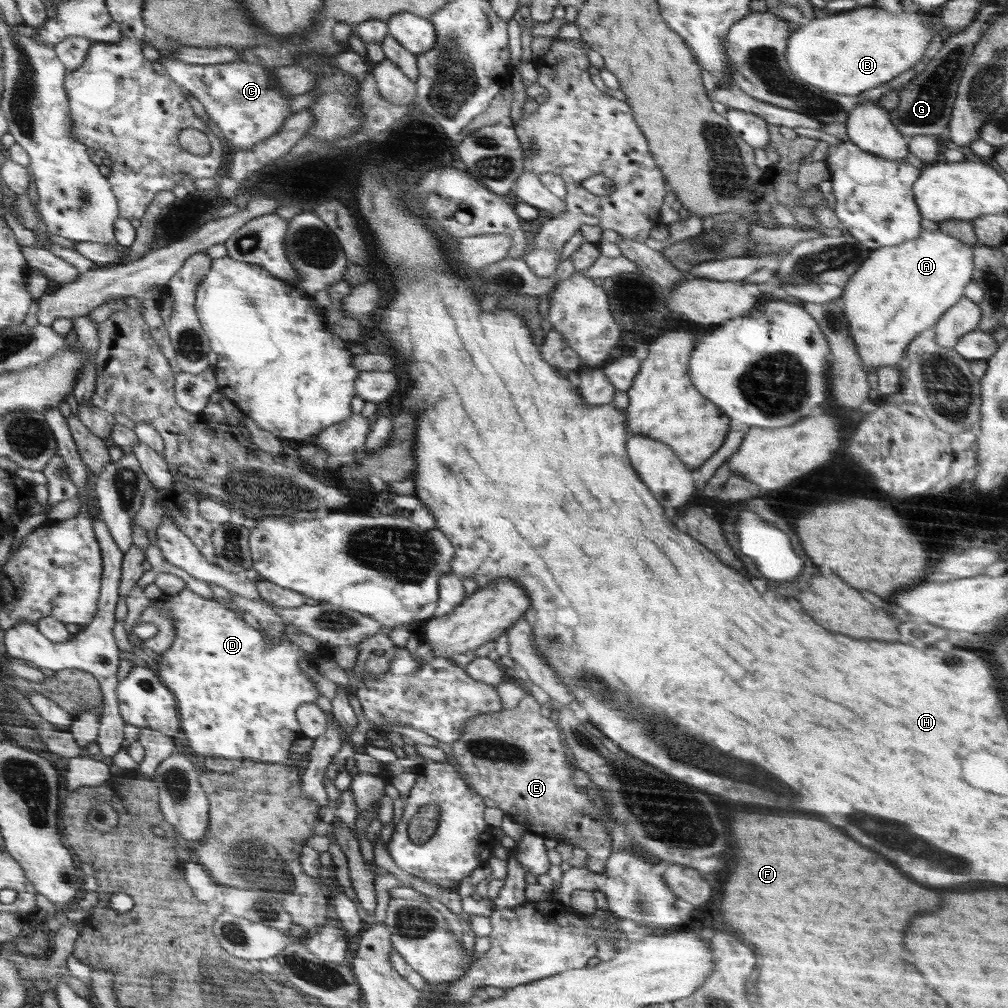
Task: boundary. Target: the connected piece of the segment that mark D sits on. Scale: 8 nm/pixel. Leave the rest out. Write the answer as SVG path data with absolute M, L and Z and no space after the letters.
M187 589L170 595L163 604L176 621L176 640L168 651L159 654L156 666L160 680L172 690L179 702L185 744L205 760L250 758L262 763L286 762L294 740L305 737L296 718L296 709L302 704L315 703L320 697L316 680L298 666L298 662L304 659L314 665L314 656L305 657L290 639L276 641L276 646L266 644L264 634L248 626L240 611Z

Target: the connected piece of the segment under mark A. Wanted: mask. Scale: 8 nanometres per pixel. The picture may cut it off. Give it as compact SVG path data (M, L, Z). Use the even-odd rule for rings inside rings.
M922 229L916 238L871 251L868 258L856 268L843 287L840 300L866 374L868 369L878 370L882 365L901 366L907 344L923 330L935 325L963 297L966 286L973 281L974 247L947 232Z

